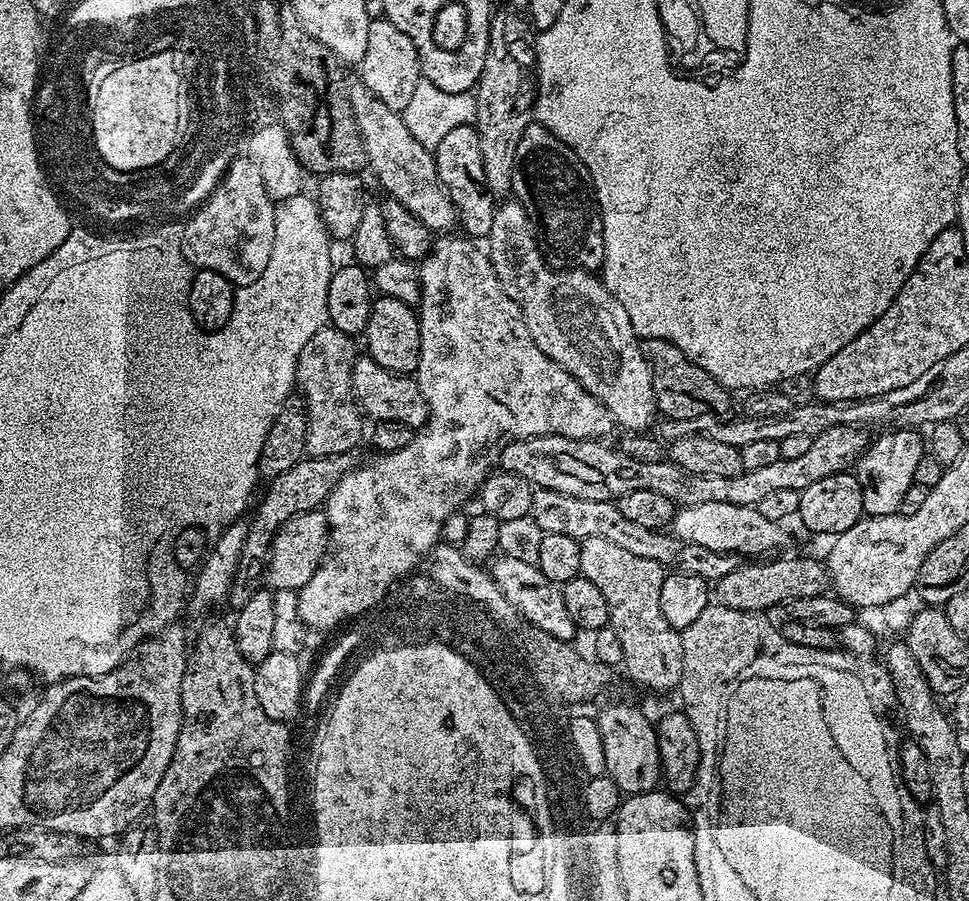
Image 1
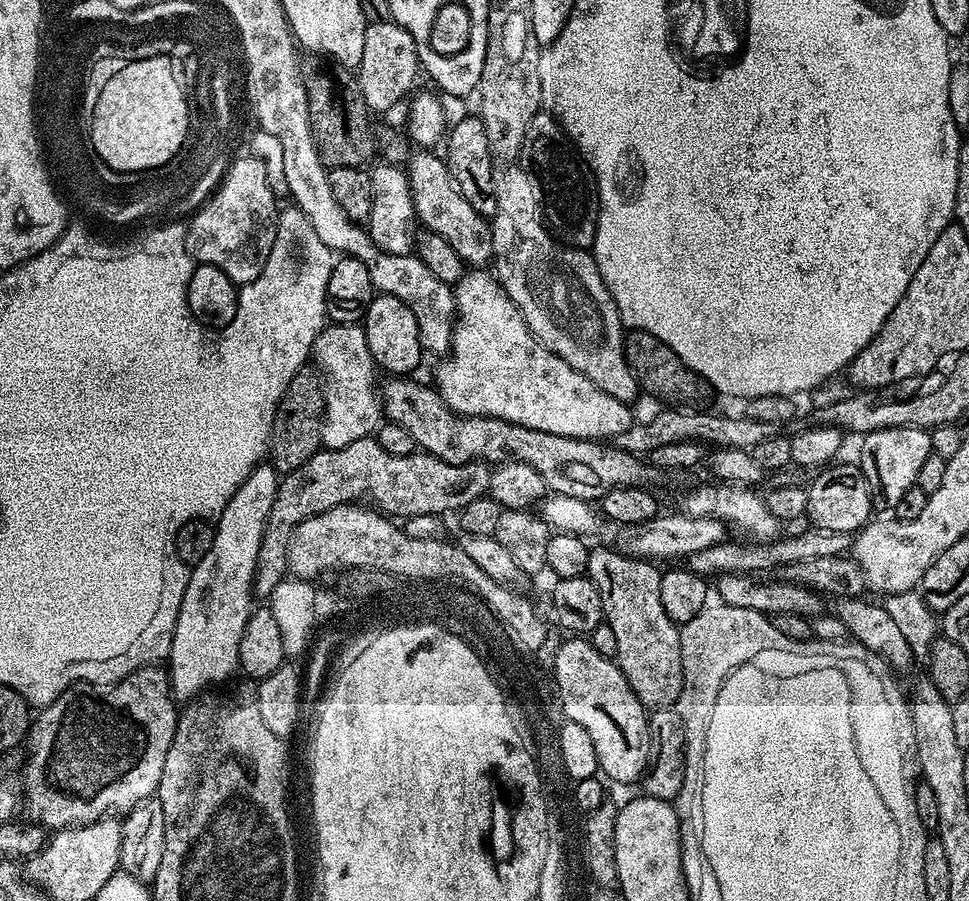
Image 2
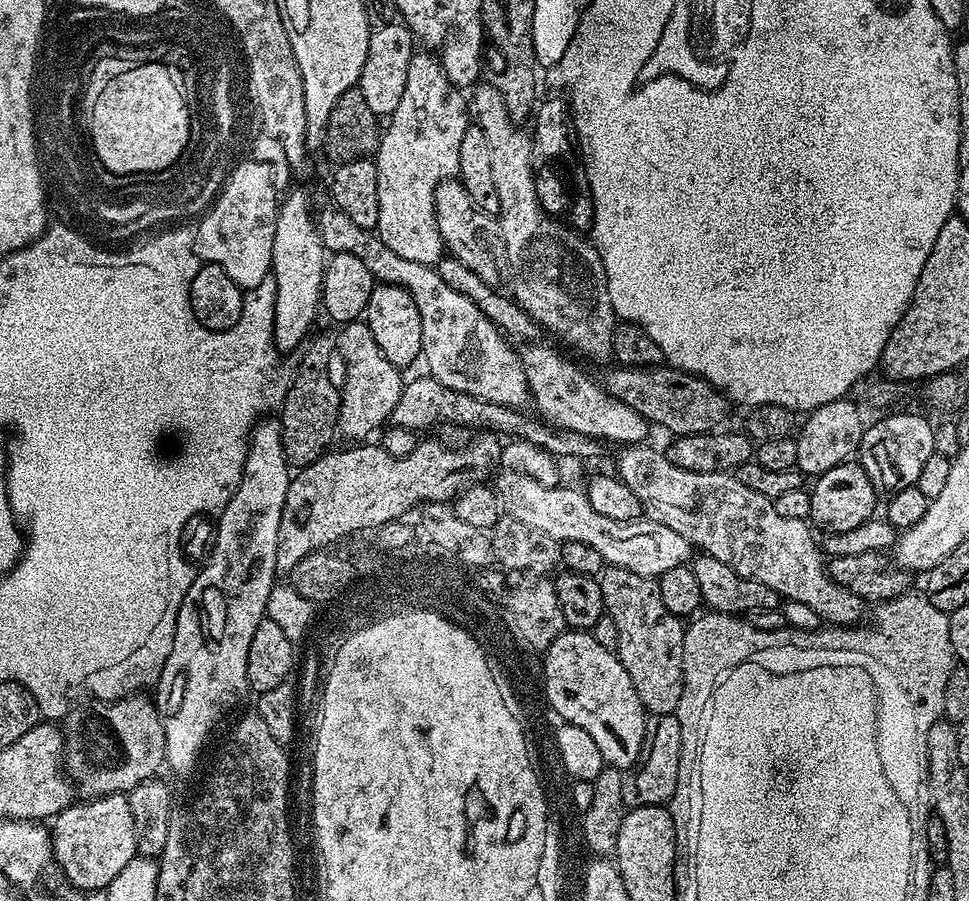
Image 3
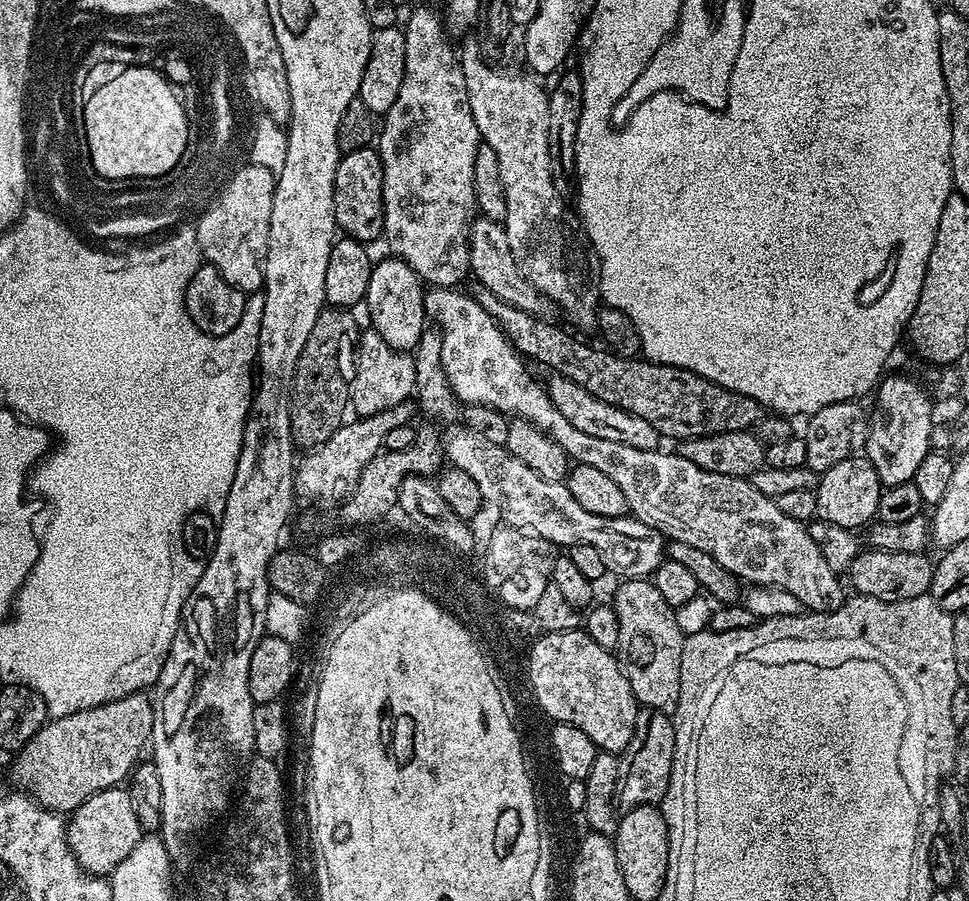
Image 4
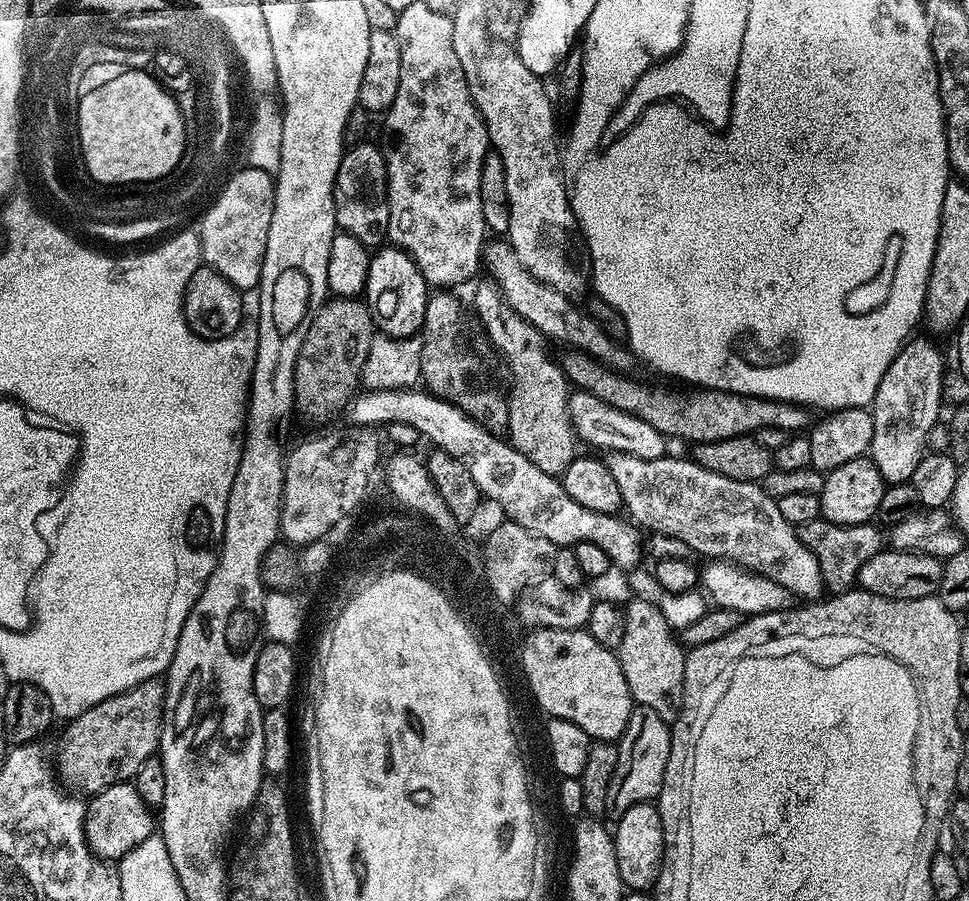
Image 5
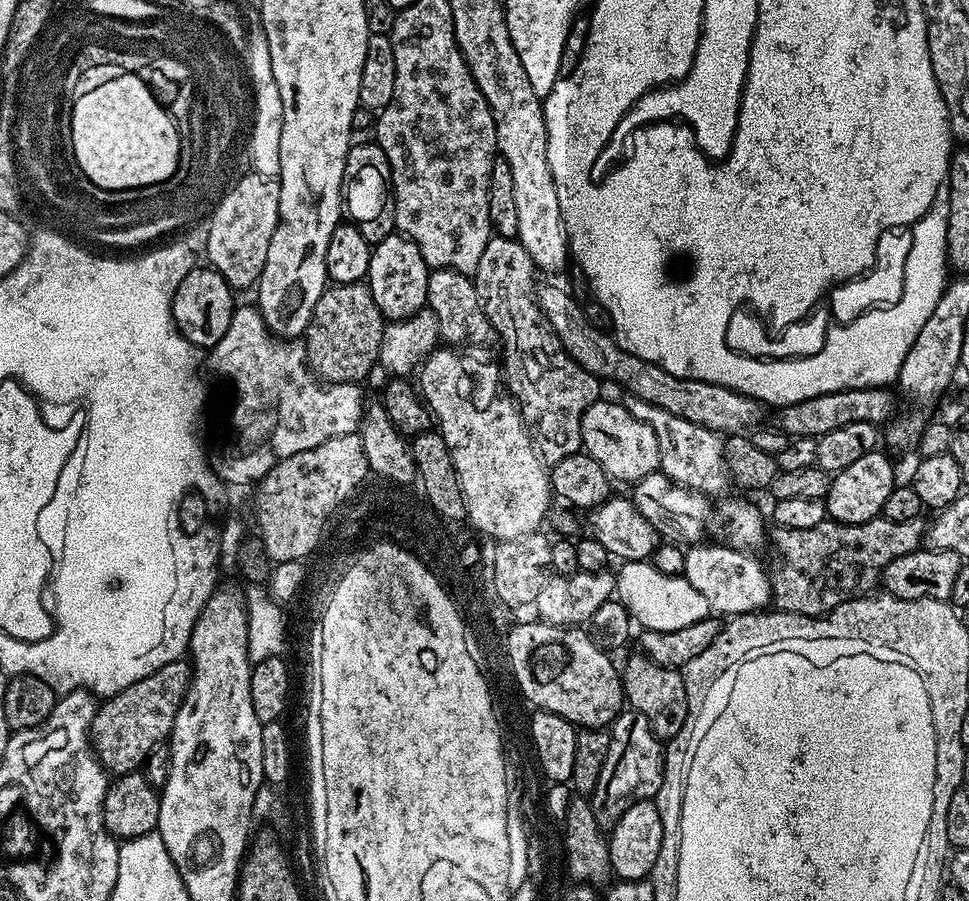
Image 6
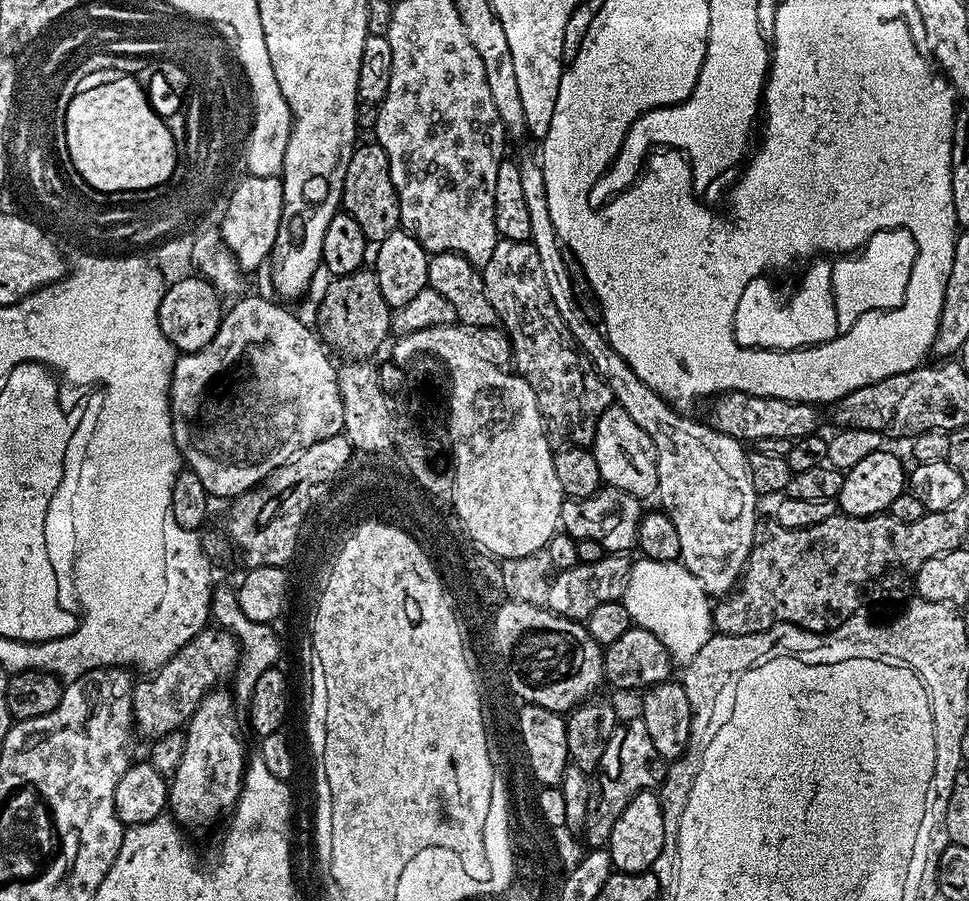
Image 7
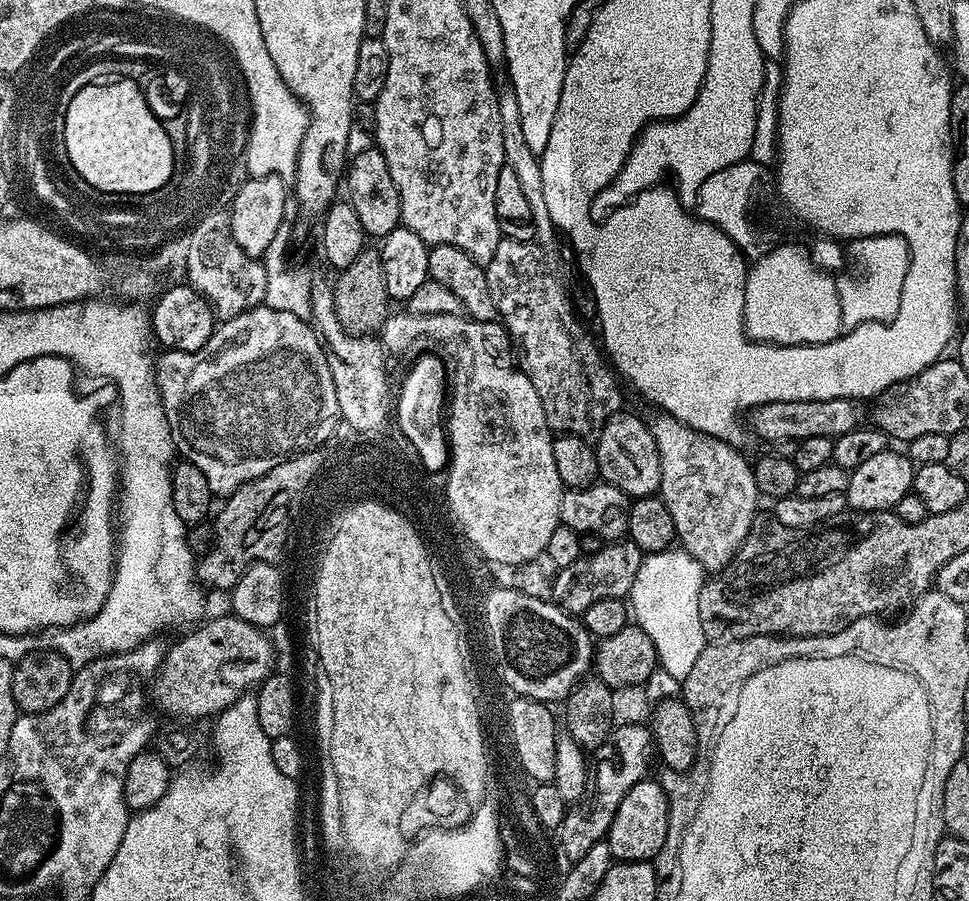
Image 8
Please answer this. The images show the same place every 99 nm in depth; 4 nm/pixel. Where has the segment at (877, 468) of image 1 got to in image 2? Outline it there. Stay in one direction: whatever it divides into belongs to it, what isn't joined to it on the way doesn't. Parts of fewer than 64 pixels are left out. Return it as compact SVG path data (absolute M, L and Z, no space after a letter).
M883 428L867 433L861 440L864 441L860 444L858 467L863 470L865 478L868 479L869 488L875 490L872 494L872 503L876 506L885 504L888 510L895 509L902 494L906 494L906 490L910 490L915 485L922 462L932 453L932 437L922 428Z

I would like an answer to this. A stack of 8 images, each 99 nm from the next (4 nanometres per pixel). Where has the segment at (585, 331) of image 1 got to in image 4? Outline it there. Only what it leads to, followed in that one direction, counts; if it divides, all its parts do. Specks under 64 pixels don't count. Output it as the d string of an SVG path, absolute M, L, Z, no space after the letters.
M465 39L462 47L459 49L458 55L460 57L460 65L462 66L462 74L466 78L466 90L470 98L470 110L474 114L474 122L480 131L480 138L483 143L489 144L494 150L494 154L498 154L498 167L502 169L502 186L506 194L506 218L502 221L504 229L506 230L506 238L510 238L510 251L514 253L514 262L518 266L518 270L523 276L527 276L528 281L535 286L537 292L541 296L547 296L552 301L557 309L564 311L564 316L569 320L569 325L577 324L580 328L596 328L596 313L602 304L602 295L600 293L600 259L594 249L592 243L583 224L580 222L580 217L571 207L564 205L564 200L560 197L560 192L556 189L557 177L554 175L552 166L552 156L550 154L550 106L548 105L548 92L540 84L535 84L531 80L533 77L528 76L511 76L508 72L499 72L496 68L491 68L490 65L484 61L484 56L480 53L480 48L474 41Z

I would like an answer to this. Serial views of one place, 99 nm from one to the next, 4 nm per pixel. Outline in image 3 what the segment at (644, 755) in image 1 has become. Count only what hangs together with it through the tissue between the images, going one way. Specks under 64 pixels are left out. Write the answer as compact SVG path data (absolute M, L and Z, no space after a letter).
M565 630L543 653L542 667L544 696L549 706L561 715L563 723L582 726L582 730L594 738L598 750L602 750L605 765L621 770L635 769L642 750L646 713L634 690L634 682L630 682L630 674L626 674L615 651L606 650L601 643L596 642L591 631Z

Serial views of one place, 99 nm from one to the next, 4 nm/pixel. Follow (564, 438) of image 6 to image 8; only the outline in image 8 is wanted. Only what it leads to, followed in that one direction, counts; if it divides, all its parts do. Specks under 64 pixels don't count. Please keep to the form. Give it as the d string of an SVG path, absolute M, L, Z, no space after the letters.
M501 238L494 258L486 266L490 294L496 303L499 319L507 335L516 339L515 347L524 351L518 364L530 378L538 398L542 398L542 410L546 410L546 422L553 433L577 436L589 442L600 439L606 422L615 412L621 411L620 384L607 355L602 351L597 337L583 328L581 317L577 316L569 293L554 277L548 273L546 257L539 244L527 240L509 240Z

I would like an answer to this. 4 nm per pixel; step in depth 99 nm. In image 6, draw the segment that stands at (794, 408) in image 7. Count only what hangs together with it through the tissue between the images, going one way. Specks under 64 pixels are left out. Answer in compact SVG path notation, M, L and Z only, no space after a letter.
M548 284L536 293L536 301L558 334L562 346L590 374L601 381L613 380L625 388L628 396L642 398L642 402L650 402L658 406L658 410L666 410L678 418L686 418L703 428L717 434L748 434L765 423L765 405L752 396L744 396L741 392L730 390L726 386L718 386L714 382L687 380L678 378L662 366L654 362L646 362L634 354L630 354L605 329L596 328L586 318L586 314L577 304L571 291L555 288Z

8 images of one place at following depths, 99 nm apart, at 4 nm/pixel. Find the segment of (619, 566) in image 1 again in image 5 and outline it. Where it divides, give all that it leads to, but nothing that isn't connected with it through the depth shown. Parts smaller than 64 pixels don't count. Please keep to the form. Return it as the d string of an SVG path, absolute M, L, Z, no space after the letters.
M632 598L623 609L625 633L618 649L622 674L626 674L626 686L630 686L630 694L636 704L650 706L650 710L658 710L658 718L674 722L680 717L680 708L684 705L684 657L685 649L674 637L674 629L666 622L663 614L656 611L648 601Z

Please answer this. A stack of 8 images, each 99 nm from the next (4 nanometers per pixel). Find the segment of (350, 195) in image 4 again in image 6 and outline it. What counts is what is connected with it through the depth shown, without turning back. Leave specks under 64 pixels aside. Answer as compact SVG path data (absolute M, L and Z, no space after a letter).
M353 143L346 154L342 208L347 219L362 233L370 245L382 243L396 232L396 199L392 193L392 171L379 144Z

